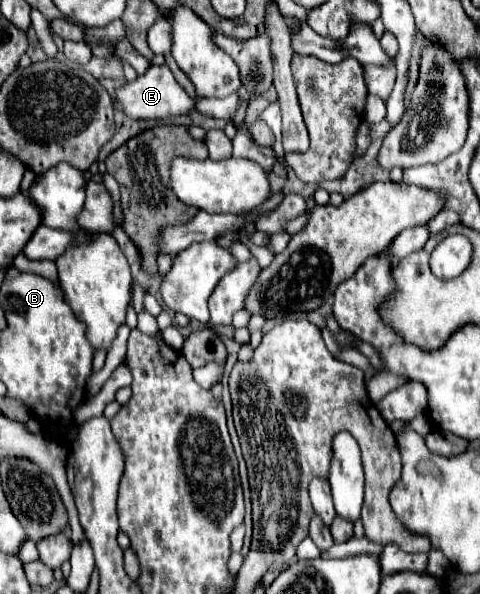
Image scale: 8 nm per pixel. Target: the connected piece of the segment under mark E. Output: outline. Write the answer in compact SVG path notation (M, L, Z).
M151 64L145 74L137 76L135 82L125 84L117 90L117 98L131 118L169 118L177 114L187 114L195 108L195 100L185 92L185 88L175 80L171 68L167 64Z

